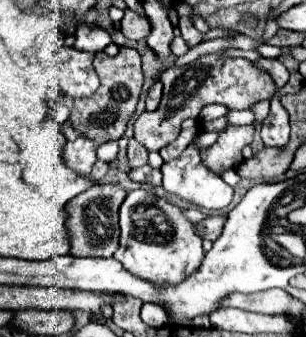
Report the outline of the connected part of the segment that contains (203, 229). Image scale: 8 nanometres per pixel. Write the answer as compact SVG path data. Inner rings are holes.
M213 215L213 217L207 217L205 221L197 223L197 233L199 233L203 239L215 241L215 239L221 235L221 231L223 231L225 221L227 221L225 215Z

